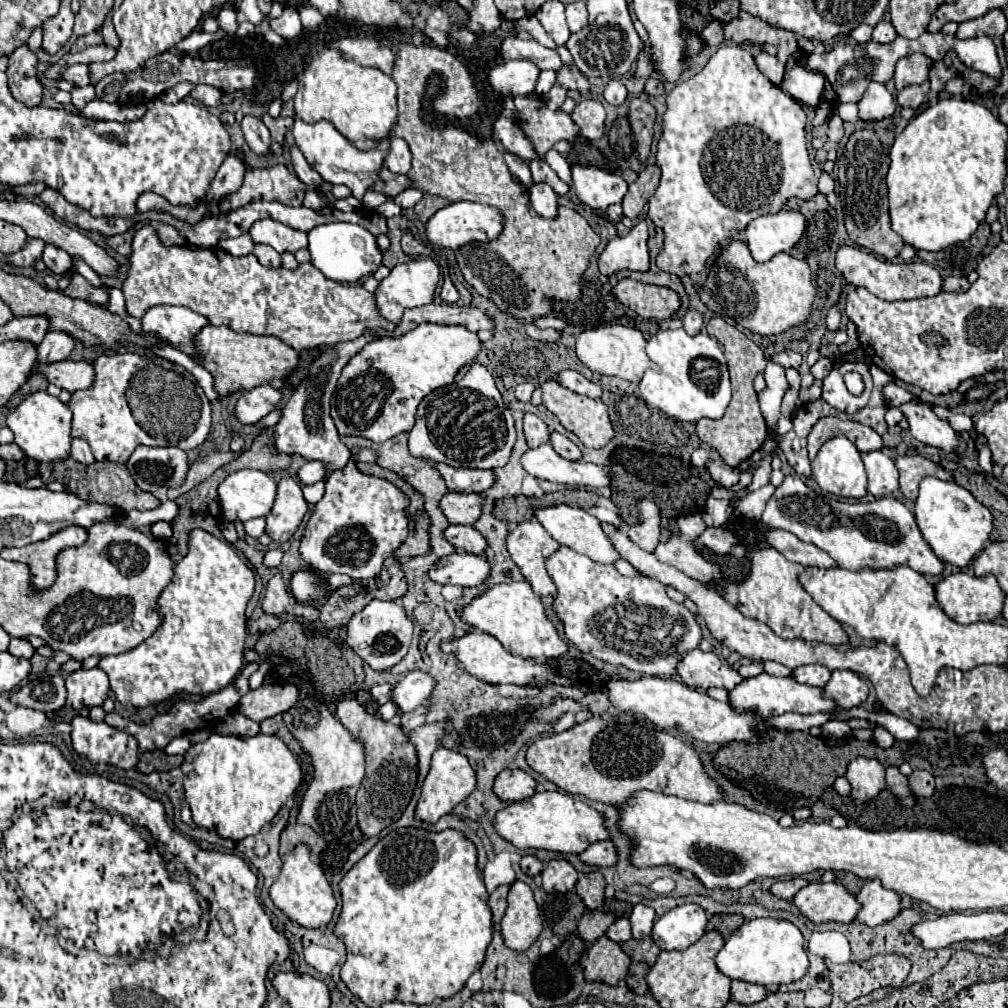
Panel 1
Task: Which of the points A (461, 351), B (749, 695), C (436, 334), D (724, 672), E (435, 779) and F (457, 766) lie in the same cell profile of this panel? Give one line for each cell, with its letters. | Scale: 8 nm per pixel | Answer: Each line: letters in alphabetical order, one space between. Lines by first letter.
A C
B
D
E F

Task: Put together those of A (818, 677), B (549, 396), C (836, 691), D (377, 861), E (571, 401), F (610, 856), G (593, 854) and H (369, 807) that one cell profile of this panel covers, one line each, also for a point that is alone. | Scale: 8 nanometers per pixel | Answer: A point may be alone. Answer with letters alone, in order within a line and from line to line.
A
B E
C
D
F G
H

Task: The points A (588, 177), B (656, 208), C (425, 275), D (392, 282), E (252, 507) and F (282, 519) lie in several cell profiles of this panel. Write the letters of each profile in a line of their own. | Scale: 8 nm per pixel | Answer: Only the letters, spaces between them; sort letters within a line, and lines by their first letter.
A
B
C D
E
F

